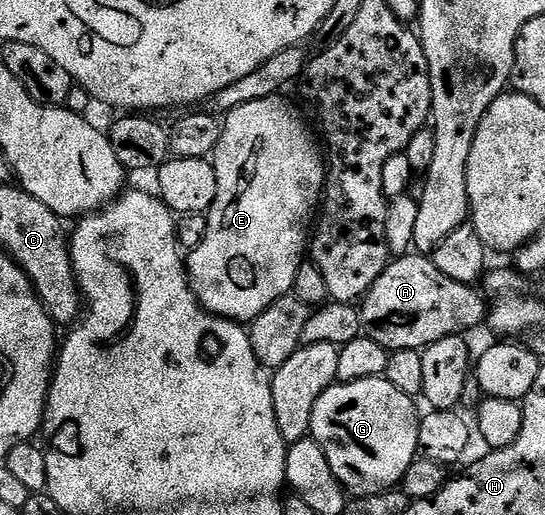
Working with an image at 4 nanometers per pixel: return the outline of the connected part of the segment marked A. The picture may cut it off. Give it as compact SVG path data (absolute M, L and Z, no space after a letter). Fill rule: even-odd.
M412 251L405 257L396 257L381 271L377 283L358 306L362 332L369 339L381 343L388 351L393 349L428 349L446 337L467 335L470 329L485 321L485 297L475 285L457 283L449 275L437 271L430 256Z

